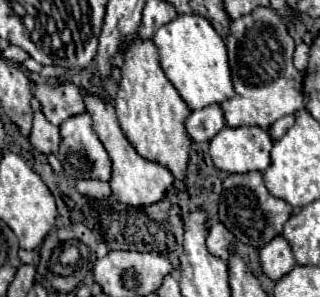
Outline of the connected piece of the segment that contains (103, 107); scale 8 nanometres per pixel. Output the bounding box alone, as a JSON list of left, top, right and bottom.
[80,89,174,207]

